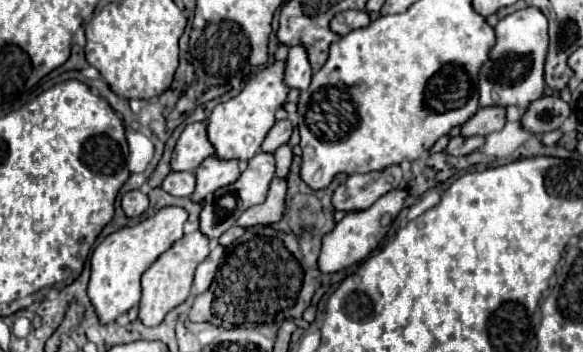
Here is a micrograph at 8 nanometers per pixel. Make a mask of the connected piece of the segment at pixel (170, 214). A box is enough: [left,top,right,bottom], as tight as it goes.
[88,207,188,321]

